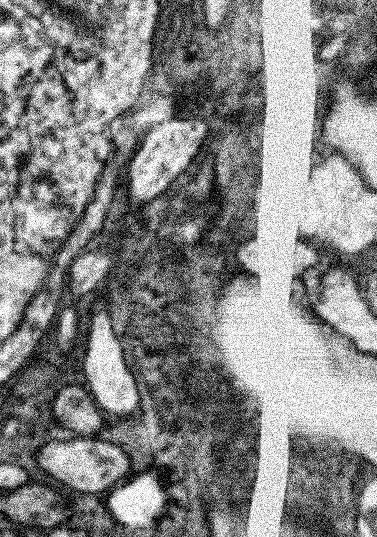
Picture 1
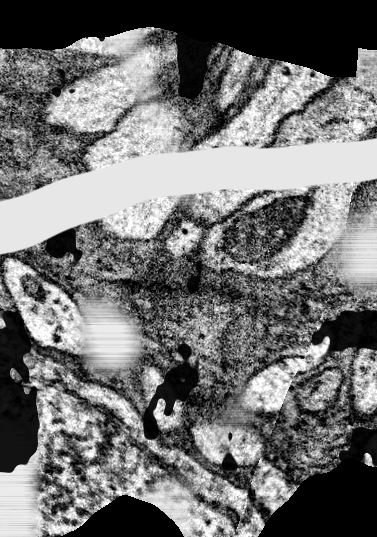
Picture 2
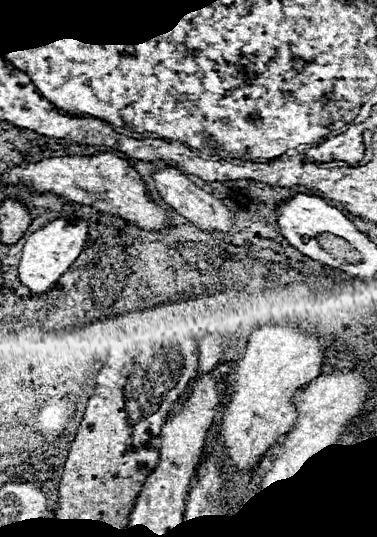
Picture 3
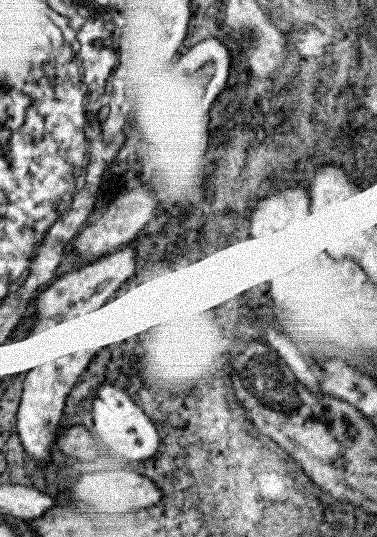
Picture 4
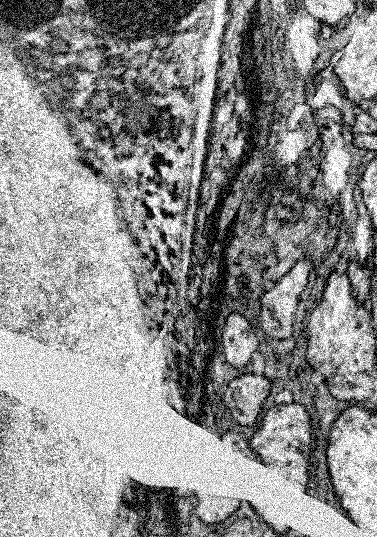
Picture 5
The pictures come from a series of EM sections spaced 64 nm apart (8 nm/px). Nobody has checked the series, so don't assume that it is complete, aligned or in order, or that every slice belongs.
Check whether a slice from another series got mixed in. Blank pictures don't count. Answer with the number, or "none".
5

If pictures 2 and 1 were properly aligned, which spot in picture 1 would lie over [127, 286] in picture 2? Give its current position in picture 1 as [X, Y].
[214, 212]

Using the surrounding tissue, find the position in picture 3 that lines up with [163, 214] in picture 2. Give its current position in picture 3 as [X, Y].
[254, 355]

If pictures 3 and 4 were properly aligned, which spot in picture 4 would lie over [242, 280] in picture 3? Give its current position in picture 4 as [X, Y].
[190, 210]

